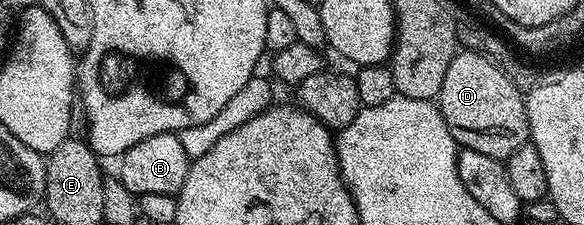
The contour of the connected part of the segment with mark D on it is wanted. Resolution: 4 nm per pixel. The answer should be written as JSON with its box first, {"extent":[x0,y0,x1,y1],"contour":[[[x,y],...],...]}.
{"extent":[438,49,529,161],"contour":[[[460,49],[457,50],[454,61],[450,61],[450,69],[446,69],[446,77],[442,81],[442,89],[438,96],[438,106],[450,133],[461,148],[469,147],[478,153],[486,153],[486,157],[503,161],[510,153],[514,153],[514,149],[529,142],[528,114],[524,108],[524,100],[525,96],[520,88],[487,55]]]}

